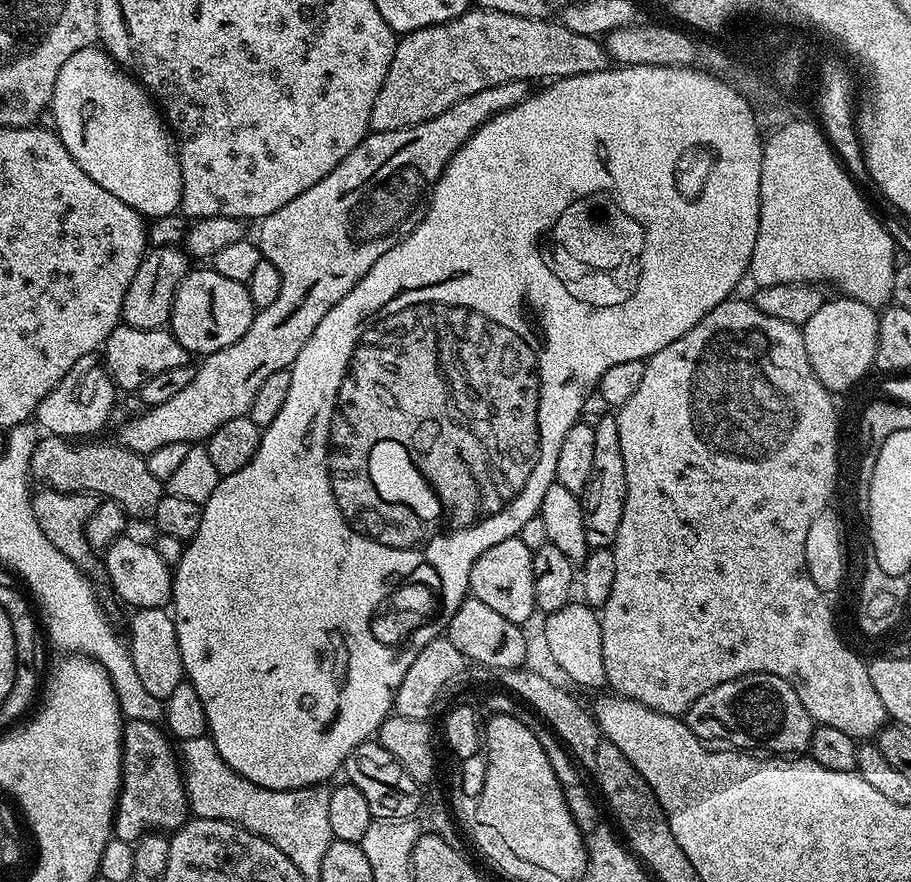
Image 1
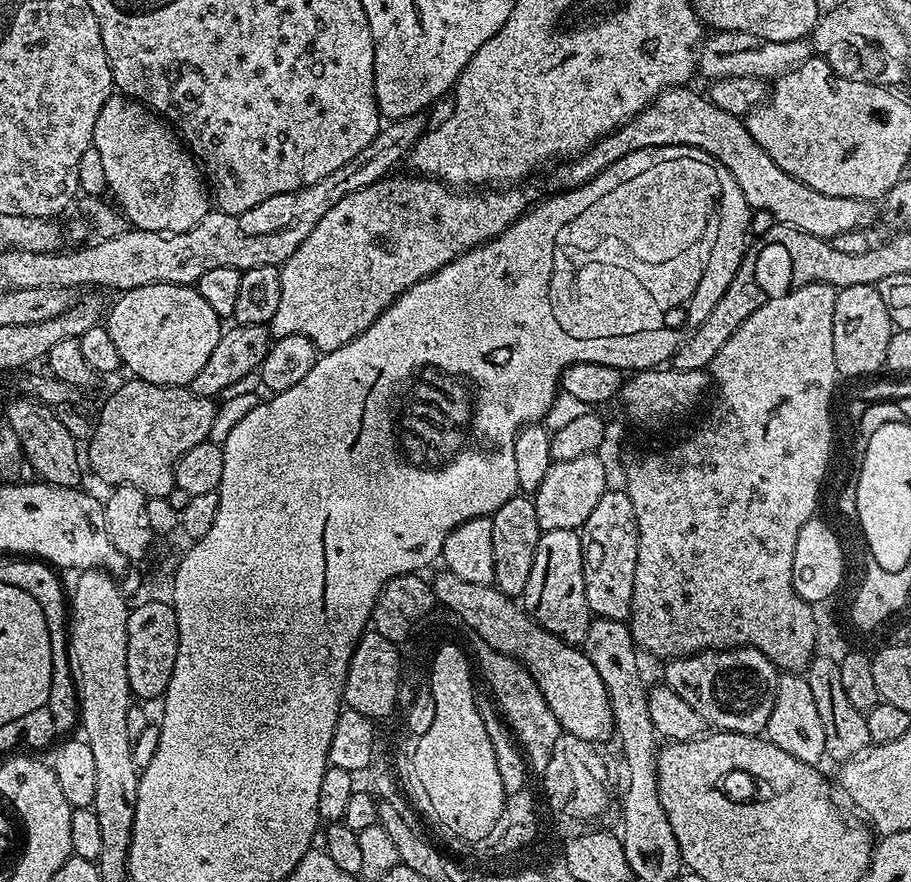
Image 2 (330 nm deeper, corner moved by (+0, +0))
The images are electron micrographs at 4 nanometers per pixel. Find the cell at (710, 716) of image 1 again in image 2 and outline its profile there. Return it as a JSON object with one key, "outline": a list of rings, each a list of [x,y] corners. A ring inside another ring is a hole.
{"outline":[[[729,648],[697,652],[694,656],[677,656],[669,659],[664,668],[663,683],[678,694],[698,714],[702,714],[705,725],[722,732],[737,732],[754,736],[763,733],[770,722],[770,712],[774,710],[774,698],[778,690],[780,676],[776,665],[756,648]]]}

